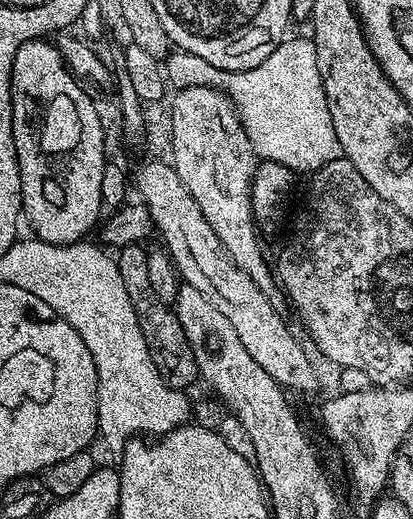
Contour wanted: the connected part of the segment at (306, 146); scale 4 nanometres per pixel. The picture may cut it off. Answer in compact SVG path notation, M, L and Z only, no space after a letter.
M309 36L290 40L283 40L264 63L235 73L212 67L212 63L200 59L200 55L174 51L165 58L164 76L175 90L212 87L226 94L234 104L255 154L262 161L275 161L292 171L299 169L310 175L324 167L324 163L341 157L342 148L332 128L332 115L328 115L328 99L324 95L324 83L320 83L313 40Z

